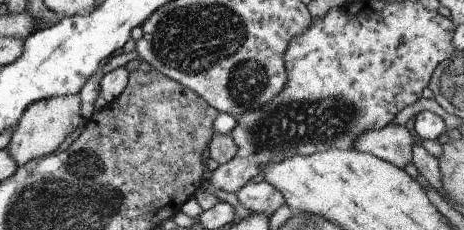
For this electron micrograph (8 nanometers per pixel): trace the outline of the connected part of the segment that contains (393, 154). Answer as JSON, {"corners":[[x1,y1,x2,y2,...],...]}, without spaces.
{"corners":[[388,124,382,129,362,132,351,145,353,149,403,169,411,160,412,138,403,126]]}

